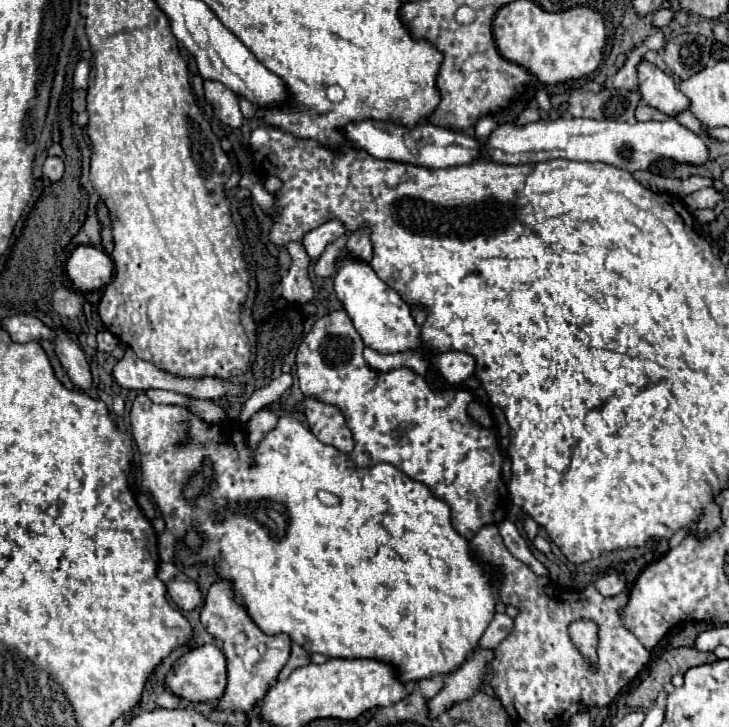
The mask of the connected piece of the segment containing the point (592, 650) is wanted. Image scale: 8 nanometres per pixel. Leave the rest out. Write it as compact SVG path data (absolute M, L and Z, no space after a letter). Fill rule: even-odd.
M574 621L570 625L570 635L572 641L576 643L576 647L580 649L580 653L588 659L588 661L596 661L596 645L598 645L598 635L596 635L596 625L592 621Z

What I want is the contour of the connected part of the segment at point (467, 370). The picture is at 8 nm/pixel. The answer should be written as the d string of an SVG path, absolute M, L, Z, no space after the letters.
M446 351L442 355L432 355L430 359L436 365L436 369L444 375L444 379L452 385L460 385L462 381L472 377L476 369L474 357L460 351Z

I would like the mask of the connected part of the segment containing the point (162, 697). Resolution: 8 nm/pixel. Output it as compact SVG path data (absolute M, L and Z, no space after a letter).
M162 691L162 693L156 697L156 707L160 707L160 709L174 709L174 707L178 707L178 705L180 705L180 699L174 697L174 695L168 693L168 691Z

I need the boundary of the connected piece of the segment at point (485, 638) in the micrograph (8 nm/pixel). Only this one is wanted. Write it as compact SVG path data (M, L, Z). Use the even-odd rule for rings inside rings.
M496 613L480 639L480 647L482 649L496 649L510 635L512 627L514 627L512 617L508 617L506 613Z

